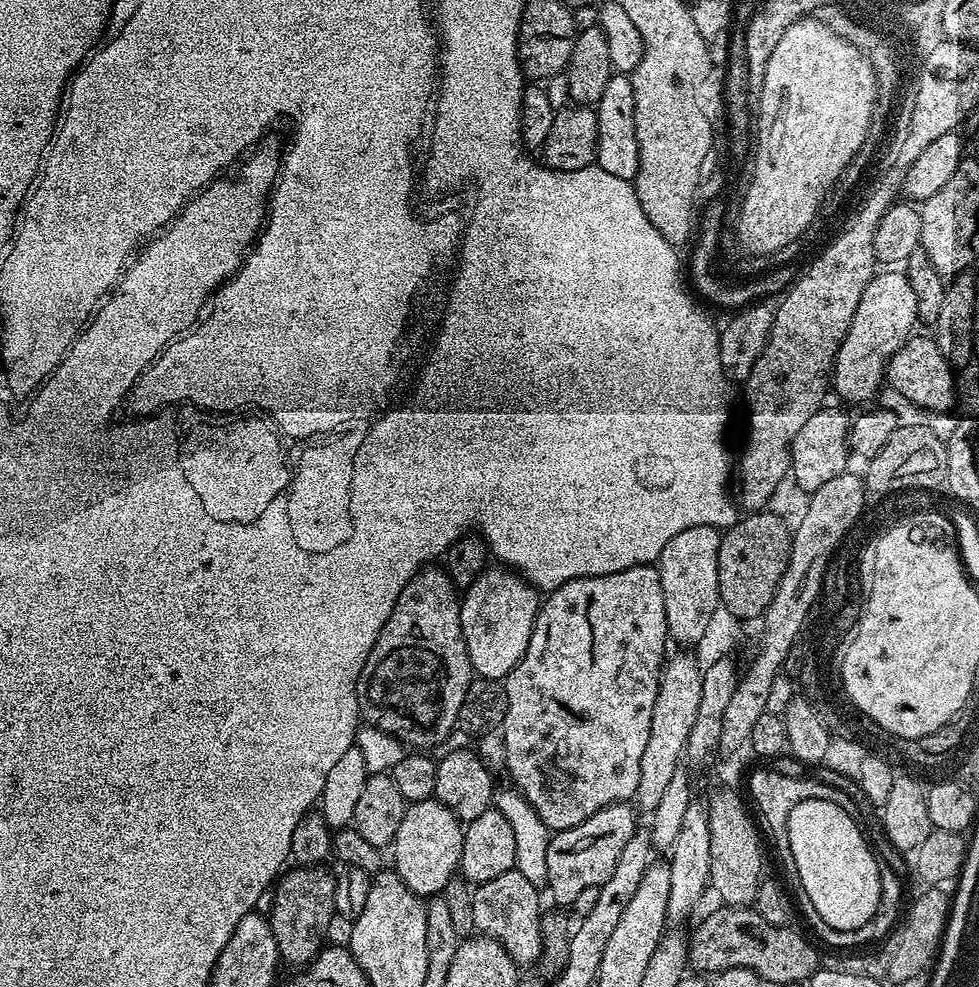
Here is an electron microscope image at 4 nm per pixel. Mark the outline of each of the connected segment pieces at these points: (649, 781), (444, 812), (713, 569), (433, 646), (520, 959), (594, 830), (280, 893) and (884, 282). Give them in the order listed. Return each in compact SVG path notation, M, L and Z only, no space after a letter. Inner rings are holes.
M691 653L676 654L673 657L671 655L661 669L658 696L655 698L650 722L650 739L646 741L646 750L642 754L638 790L634 797L635 807L641 813L644 811L646 814L652 814L655 811L670 778L685 759L690 730L694 730L694 721L701 702L702 676L703 673Z
M435 798L409 803L404 809L402 826L398 826L396 839L390 845L390 853L396 859L394 871L406 882L415 896L432 898L457 875L462 858L464 828L460 819L446 805Z
M690 526L666 542L658 561L662 598L666 606L668 634L673 641L695 646L716 608L721 607L718 584L718 554L721 529L710 526Z
M421 568L402 590L360 675L358 695L361 717L369 725L397 737L409 749L431 750L430 748L440 748L445 743L457 727L462 702L474 679L472 663L462 634L461 599L461 593L455 584L438 572L427 572L425 568Z
M518 871L498 874L490 882L479 885L472 896L472 924L477 933L494 938L510 954L517 966L535 965L544 948L544 936L540 933L542 907L537 885L530 883Z
M631 803L611 804L598 814L586 818L573 828L567 828L555 833L549 839L546 850L546 870L548 871L547 891L552 891L552 896L560 906L570 906L582 894L582 890L607 882L610 874L614 874L614 866L618 866L618 857L622 854L622 849L626 847L626 842L636 833L638 821L637 813Z
M296 866L293 872L285 871L279 877L278 883L275 885L274 893L276 897L272 900L272 912L270 911L270 919L272 921L272 929L274 930L274 938L278 942L278 950L280 951L280 959L285 965L300 964L296 966L307 966L312 963L321 948L325 947L328 940L328 927L330 926L330 918L337 915L336 910L336 882L337 877L331 876L324 866Z
M880 270L872 277L871 282L862 290L862 299L858 301L858 310L854 310L854 318L850 322L850 330L846 330L846 338L836 355L836 362L830 377L831 387L844 400L849 400L852 404L860 404L863 400L868 400L881 391L886 380L886 365L890 358L896 353L908 337L913 335L912 328L918 324L916 314L916 299L914 290L910 287L910 282L903 271L900 270Z

